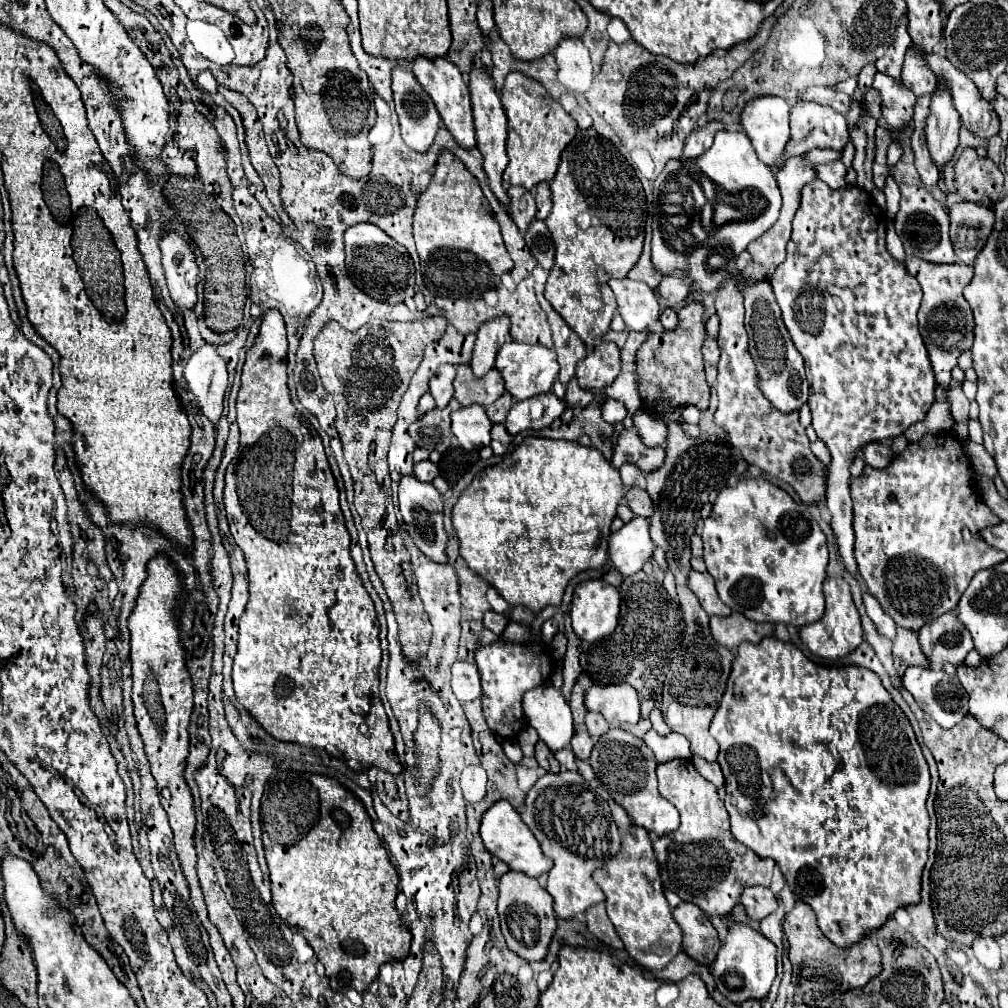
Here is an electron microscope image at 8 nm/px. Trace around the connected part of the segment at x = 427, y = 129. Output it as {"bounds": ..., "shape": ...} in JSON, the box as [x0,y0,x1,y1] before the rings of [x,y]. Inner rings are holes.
{"bounds":[391,65,439,153],"shape":[[[395,65],[395,69],[391,71],[391,87],[393,87],[393,101],[395,101],[395,111],[399,115],[399,125],[401,125],[401,135],[403,141],[409,149],[425,153],[433,139],[435,133],[439,129],[439,113],[431,101],[431,97],[427,97],[427,93],[423,93],[423,89],[419,89],[419,83],[415,81],[415,75],[411,73],[411,69],[405,69],[403,65]]]}

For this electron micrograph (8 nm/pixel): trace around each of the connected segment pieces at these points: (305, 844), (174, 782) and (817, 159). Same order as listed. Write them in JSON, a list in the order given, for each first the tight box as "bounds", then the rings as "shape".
[{"bounds":[261,771,411,993],"shape":[[[277,771],[265,785],[261,799],[261,825],[265,857],[271,871],[273,905],[279,917],[309,941],[317,959],[325,967],[325,977],[329,979],[331,989],[339,993],[357,989],[363,993],[379,975],[379,967],[385,961],[395,961],[409,955],[411,933],[407,925],[403,925],[395,907],[399,883],[397,871],[391,865],[381,839],[373,831],[363,803],[349,789],[345,789],[335,777],[329,775],[313,775],[309,771]]]},{"bounds":[129,557,245,997],"shape":[[[153,557],[153,561],[147,565],[147,581],[143,583],[143,589],[139,593],[137,605],[133,615],[129,617],[129,629],[131,629],[131,663],[133,663],[133,705],[135,705],[135,721],[137,729],[141,733],[145,753],[149,759],[151,773],[157,781],[159,799],[163,809],[169,815],[169,825],[175,833],[175,849],[181,861],[183,875],[191,889],[191,901],[197,909],[197,915],[203,923],[203,927],[209,933],[211,947],[215,953],[215,961],[223,973],[223,981],[231,993],[231,997],[245,997],[243,991],[237,985],[235,979],[235,965],[231,961],[231,955],[227,947],[223,945],[223,939],[219,931],[213,927],[213,923],[207,917],[207,907],[203,901],[203,891],[199,887],[197,879],[197,851],[195,851],[195,809],[193,809],[193,797],[191,789],[183,777],[187,755],[189,755],[189,717],[193,709],[193,685],[191,677],[185,669],[185,651],[179,643],[177,633],[177,597],[183,593],[183,587],[179,583],[179,571],[175,571],[175,565],[167,557]]]},{"bounds":[803,149,841,164],"shape":[[[813,149],[803,154],[803,159],[813,164],[825,164],[841,157],[841,152],[831,149]]]}]

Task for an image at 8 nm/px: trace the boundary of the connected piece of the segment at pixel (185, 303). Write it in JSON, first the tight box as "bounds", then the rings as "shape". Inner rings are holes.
{"bounds":[161,233,199,309],"shape":[[[167,233],[161,239],[161,253],[167,287],[175,305],[193,309],[197,303],[199,269],[189,243],[177,233]]]}

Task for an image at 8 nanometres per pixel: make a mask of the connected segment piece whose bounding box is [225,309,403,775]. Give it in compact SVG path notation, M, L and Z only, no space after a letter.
M277 309L265 311L255 345L247 351L247 359L245 359L245 367L243 367L243 375L241 375L241 389L237 395L237 425L241 429L241 439L239 439L239 451L237 451L235 459L229 463L227 475L225 475L225 509L227 509L231 533L237 541L237 545L245 553L247 569L249 569L249 603L245 607L241 621L239 621L239 647L237 647L235 665L233 665L235 695L239 699L239 703L257 719L257 723L279 741L293 741L293 743L325 749L333 757L345 761L357 773L365 771L369 767L377 767L377 769L397 775L397 773L401 773L403 767L401 767L399 757L395 753L389 721L387 721L383 703L379 699L381 649L379 649L379 637L377 637L379 623L377 623L375 607L373 607L369 593L365 591L365 587L361 583L355 561L351 559L351 551L349 551L351 537L345 527L345 517L339 507L339 489L337 489L335 477L329 469L321 437L313 429L313 425L291 403L291 393L287 387L287 331L285 331L285 321Z

